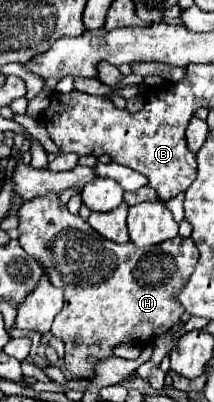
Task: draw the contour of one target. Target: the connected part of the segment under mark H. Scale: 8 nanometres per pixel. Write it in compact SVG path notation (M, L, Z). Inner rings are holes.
M43 195L25 201L19 209L19 243L21 247L37 259L45 269L49 281L63 289L65 307L61 315L55 317L51 333L65 343L65 367L79 379L93 379L99 361L113 357L113 349L121 343L147 345L155 337L171 331L173 325L181 321L183 307L177 303L177 293L189 281L197 265L197 247L191 237L175 237L153 247L135 247L133 243L117 245L89 227L79 215L71 215L65 205L59 203L57 195Z

